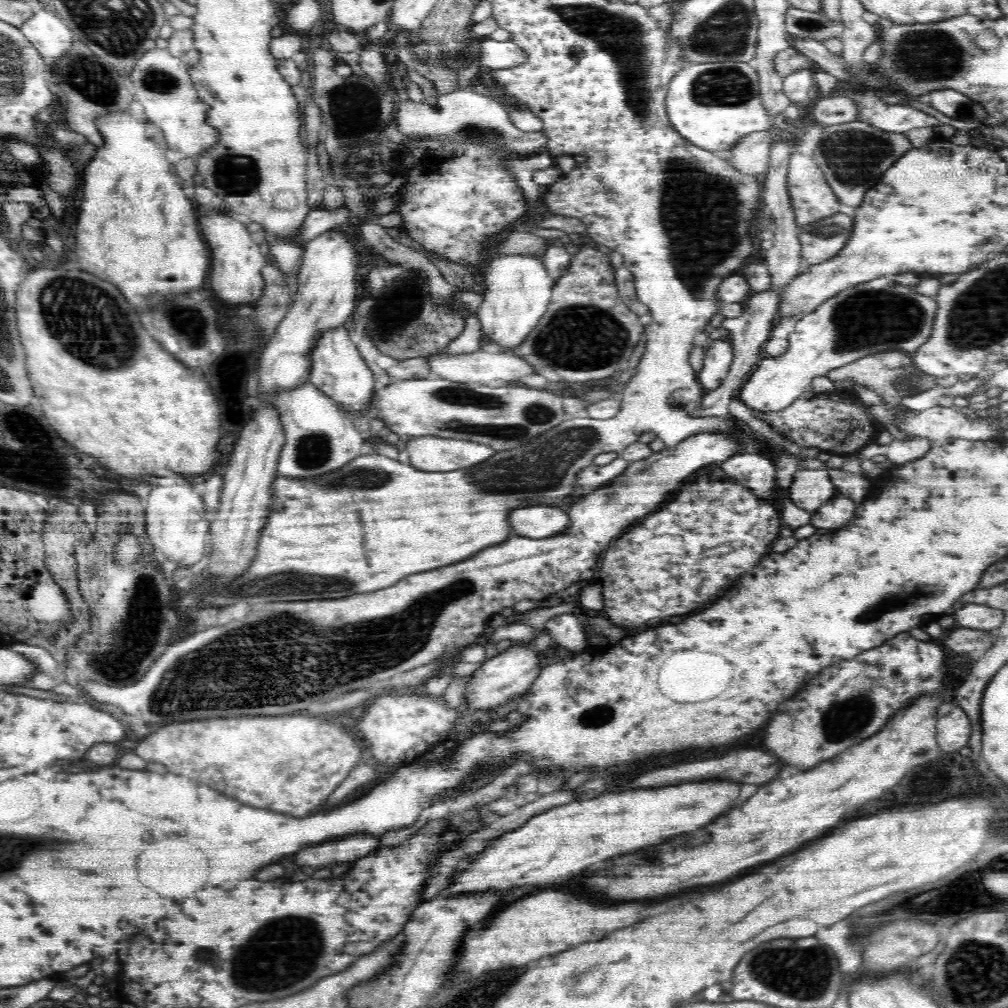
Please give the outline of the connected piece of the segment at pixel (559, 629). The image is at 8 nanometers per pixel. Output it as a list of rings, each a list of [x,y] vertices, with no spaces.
[[[563,613],[552,617],[549,619],[547,627],[558,646],[573,653],[589,649],[584,627],[572,613]]]

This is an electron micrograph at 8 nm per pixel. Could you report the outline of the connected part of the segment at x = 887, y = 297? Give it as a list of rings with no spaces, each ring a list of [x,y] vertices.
[[[880,276],[846,288],[836,296],[824,300],[811,314],[801,317],[788,336],[788,350],[780,357],[763,359],[746,378],[737,396],[751,412],[782,412],[792,402],[804,396],[804,390],[812,384],[816,376],[827,375],[835,368],[876,352],[900,350],[915,353],[930,338],[937,310],[938,303],[933,297],[916,291],[912,286],[896,283],[894,276]]]

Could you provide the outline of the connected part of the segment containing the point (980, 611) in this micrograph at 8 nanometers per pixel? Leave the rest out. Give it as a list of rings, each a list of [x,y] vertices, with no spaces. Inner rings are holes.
[[[965,604],[956,614],[952,614],[960,627],[978,630],[998,630],[1004,620],[1003,610],[983,604]]]

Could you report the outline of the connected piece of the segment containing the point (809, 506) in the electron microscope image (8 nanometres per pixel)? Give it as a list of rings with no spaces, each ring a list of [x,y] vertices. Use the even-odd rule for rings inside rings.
[[[800,469],[790,486],[790,500],[808,512],[818,510],[834,494],[836,488],[827,469]]]

